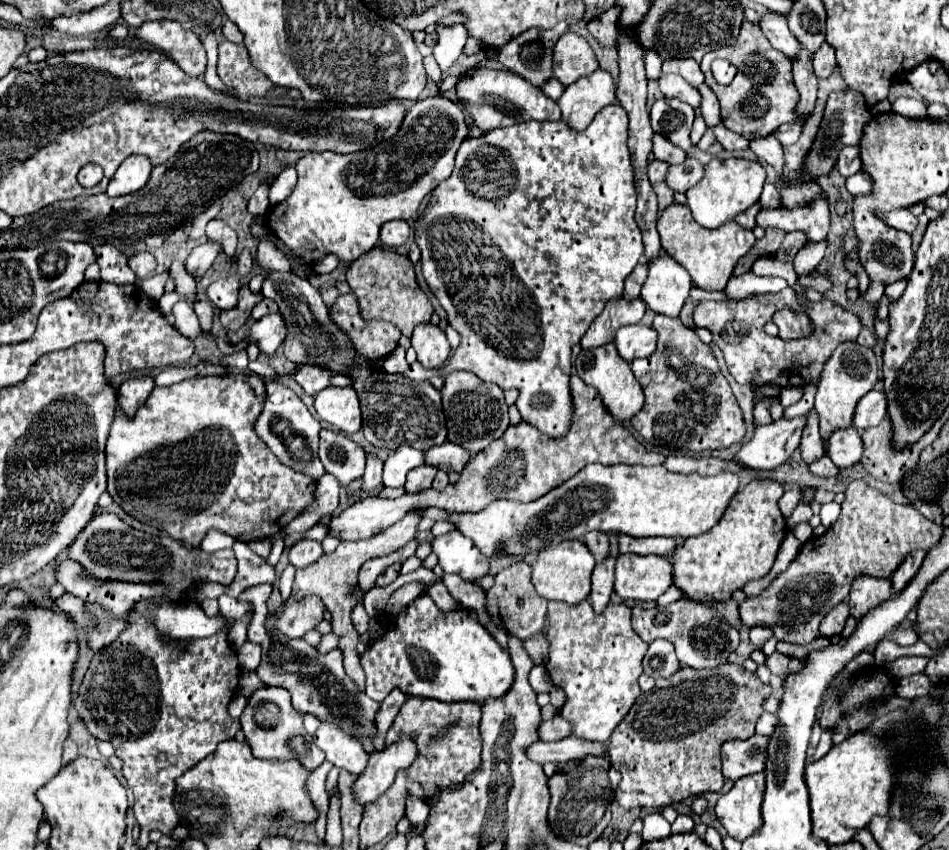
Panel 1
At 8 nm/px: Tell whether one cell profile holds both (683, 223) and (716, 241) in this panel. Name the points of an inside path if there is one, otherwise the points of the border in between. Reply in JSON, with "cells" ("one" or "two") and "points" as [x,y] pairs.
{"cells":"one","points":[[696,241]]}

